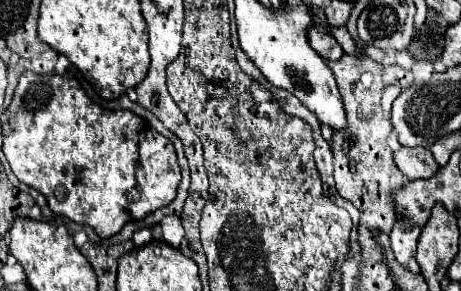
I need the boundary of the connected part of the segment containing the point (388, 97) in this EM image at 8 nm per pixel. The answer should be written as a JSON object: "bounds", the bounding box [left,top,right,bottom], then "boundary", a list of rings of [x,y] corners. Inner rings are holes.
{"bounds":[381,85,401,111],"boundary":[[[389,85],[389,87],[385,87],[385,91],[383,91],[383,99],[381,99],[381,105],[383,105],[385,111],[391,109],[391,103],[397,99],[399,93],[401,93],[401,87],[399,87],[399,85]]]}

